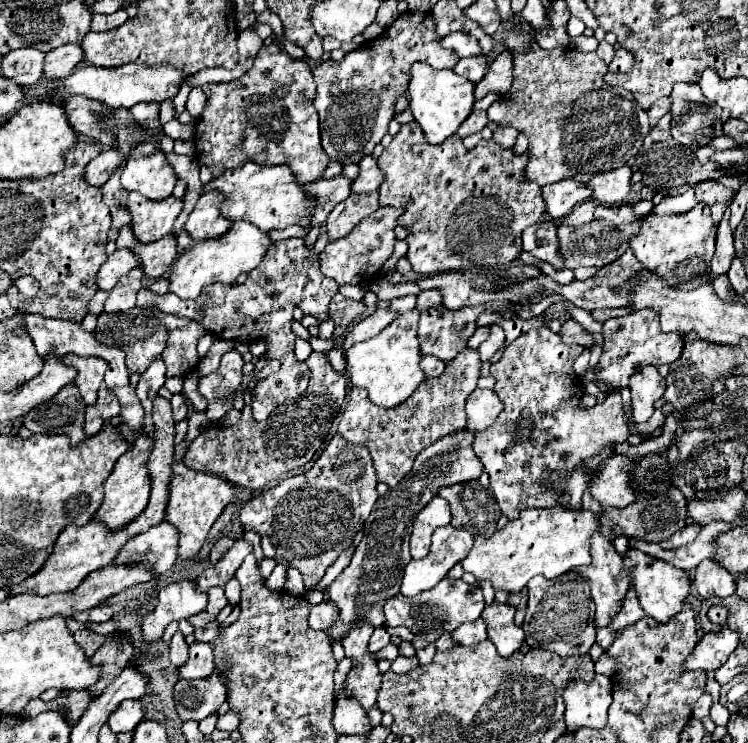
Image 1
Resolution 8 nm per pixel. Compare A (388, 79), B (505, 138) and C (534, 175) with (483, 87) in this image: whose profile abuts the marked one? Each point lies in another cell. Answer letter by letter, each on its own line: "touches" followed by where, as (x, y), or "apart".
A: apart
B: apart
C: touches (512, 75)

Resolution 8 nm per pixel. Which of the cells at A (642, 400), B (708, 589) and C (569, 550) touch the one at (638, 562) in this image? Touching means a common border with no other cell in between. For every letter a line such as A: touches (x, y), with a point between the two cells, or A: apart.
A: apart
B: touches (692, 582)
C: apart

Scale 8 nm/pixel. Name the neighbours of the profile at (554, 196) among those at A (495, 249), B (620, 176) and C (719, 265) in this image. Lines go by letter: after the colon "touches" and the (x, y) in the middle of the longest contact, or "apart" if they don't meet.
A: touches (544, 201)
B: touches (591, 189)
C: apart

